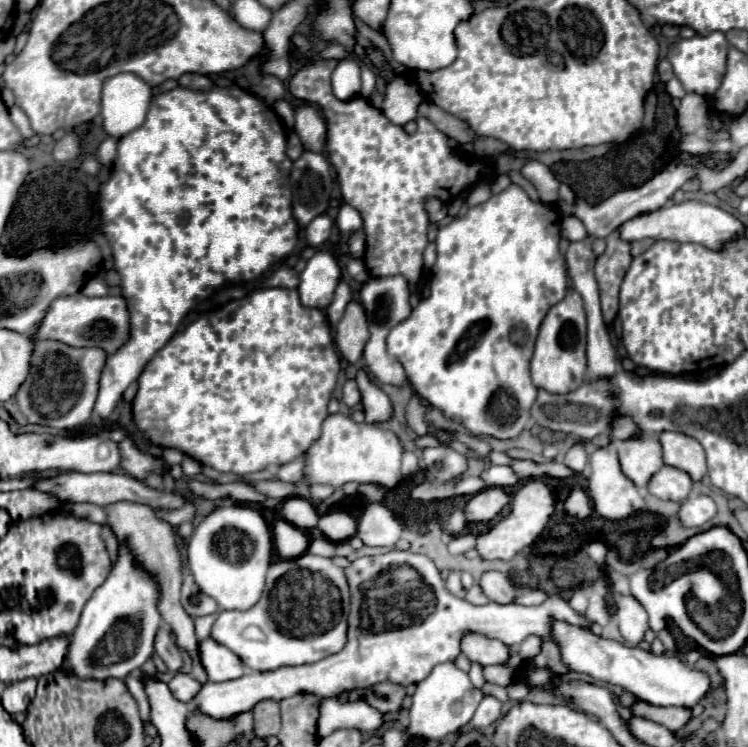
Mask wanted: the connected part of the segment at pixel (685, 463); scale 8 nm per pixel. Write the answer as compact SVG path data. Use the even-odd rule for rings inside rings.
M662 432L658 440L662 444L662 456L666 466L688 472L694 482L702 480L702 476L706 474L706 458L698 440L682 432Z

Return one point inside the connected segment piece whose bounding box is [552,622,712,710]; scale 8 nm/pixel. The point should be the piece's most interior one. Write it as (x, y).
(665, 680)

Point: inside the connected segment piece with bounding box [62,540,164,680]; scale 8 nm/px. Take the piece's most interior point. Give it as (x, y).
(115, 636)

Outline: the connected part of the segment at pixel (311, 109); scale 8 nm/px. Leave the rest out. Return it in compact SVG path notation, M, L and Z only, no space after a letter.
M302 104L296 110L296 134L300 136L304 148L310 148L314 152L322 152L326 144L326 122L320 110L312 104Z

